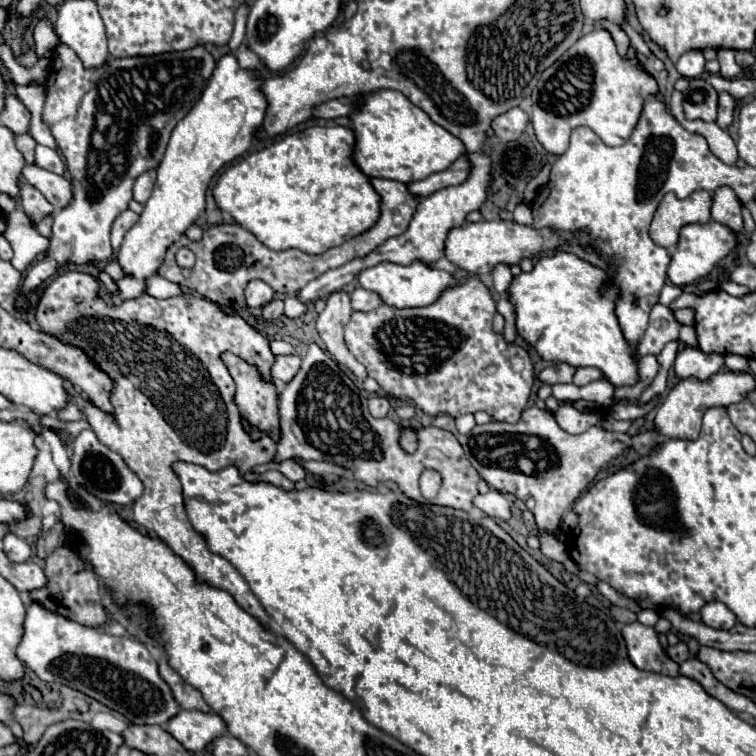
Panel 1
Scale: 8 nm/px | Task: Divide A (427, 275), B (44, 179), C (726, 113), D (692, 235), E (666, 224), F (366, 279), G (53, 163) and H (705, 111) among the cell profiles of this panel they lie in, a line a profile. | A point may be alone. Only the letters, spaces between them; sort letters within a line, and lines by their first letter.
A F
B
C
D
E
G
H

